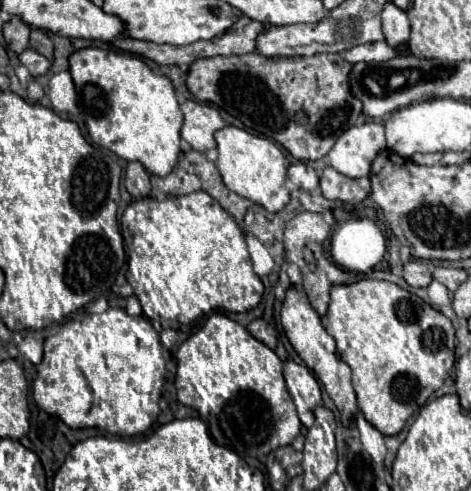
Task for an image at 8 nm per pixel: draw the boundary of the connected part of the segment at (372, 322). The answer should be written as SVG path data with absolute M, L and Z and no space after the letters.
M360 279L348 285L332 285L326 331L336 339L340 357L352 369L352 385L360 411L382 435L396 435L408 417L412 417L428 401L428 397L442 387L455 363L454 327L450 319L432 309L418 295L390 281Z

